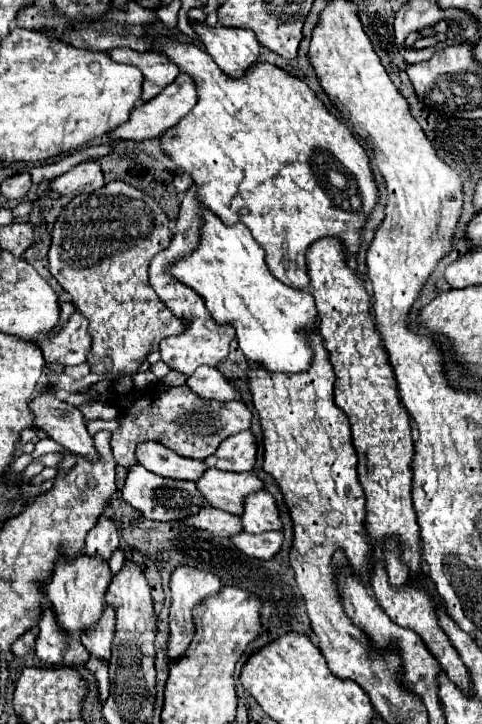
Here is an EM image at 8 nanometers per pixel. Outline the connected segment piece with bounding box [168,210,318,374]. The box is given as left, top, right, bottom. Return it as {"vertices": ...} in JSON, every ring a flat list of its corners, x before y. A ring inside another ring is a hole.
{"vertices":[[204,210,200,246,190,256,180,258,172,266,168,266,168,270,174,278,178,278,204,298,208,312,218,324,232,324,236,328,238,346,252,366,260,366,266,372,306,372,314,360,314,352,308,344,308,334,318,328,318,310,314,304,314,296,306,290,296,290,276,280,270,274,264,256,264,248,252,238,246,226,224,226,224,222,216,218,216,214]]}

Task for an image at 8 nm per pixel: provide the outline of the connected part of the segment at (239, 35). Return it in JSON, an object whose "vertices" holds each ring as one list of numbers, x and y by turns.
{"vertices":[[194,26,194,30,202,38,206,52,214,58,214,62,226,76,242,78,246,70,254,66,260,44,256,42,252,30,224,26]]}

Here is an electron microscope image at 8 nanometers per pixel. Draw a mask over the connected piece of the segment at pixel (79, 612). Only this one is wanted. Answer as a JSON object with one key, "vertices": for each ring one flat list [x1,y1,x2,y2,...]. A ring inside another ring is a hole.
{"vertices":[[80,554,72,560,68,560,66,556,56,558,52,582,48,582,46,586,46,598,50,600,60,626,64,626,68,634,76,636,98,622,98,618,104,612,104,594,110,580,112,580,112,572,108,568,108,562,102,558,94,558,86,554]]}

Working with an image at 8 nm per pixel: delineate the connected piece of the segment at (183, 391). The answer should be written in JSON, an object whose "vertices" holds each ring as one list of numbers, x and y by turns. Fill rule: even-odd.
{"vertices":[[186,384,160,390,144,390,138,394,126,392,118,394,120,398,134,398,124,412,120,412,120,428,112,434,112,454,116,464,130,468,138,464,136,446,148,440,160,442,162,446,174,450,186,458,208,458,222,440,230,434,250,428,252,412,244,402,208,402,198,398]]}

